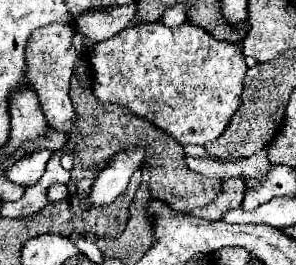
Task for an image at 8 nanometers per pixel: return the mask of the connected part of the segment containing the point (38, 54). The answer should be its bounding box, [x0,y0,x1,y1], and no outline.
[26,24,78,132]

